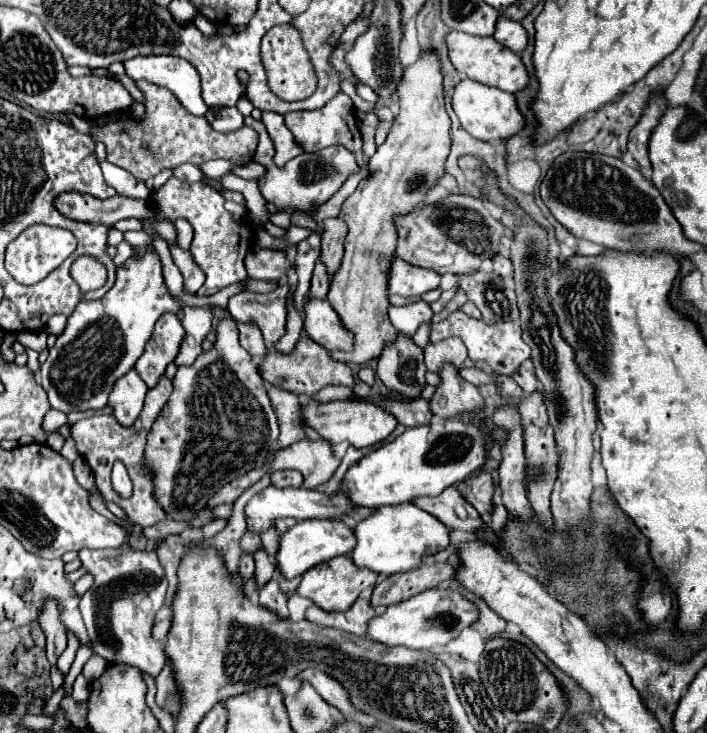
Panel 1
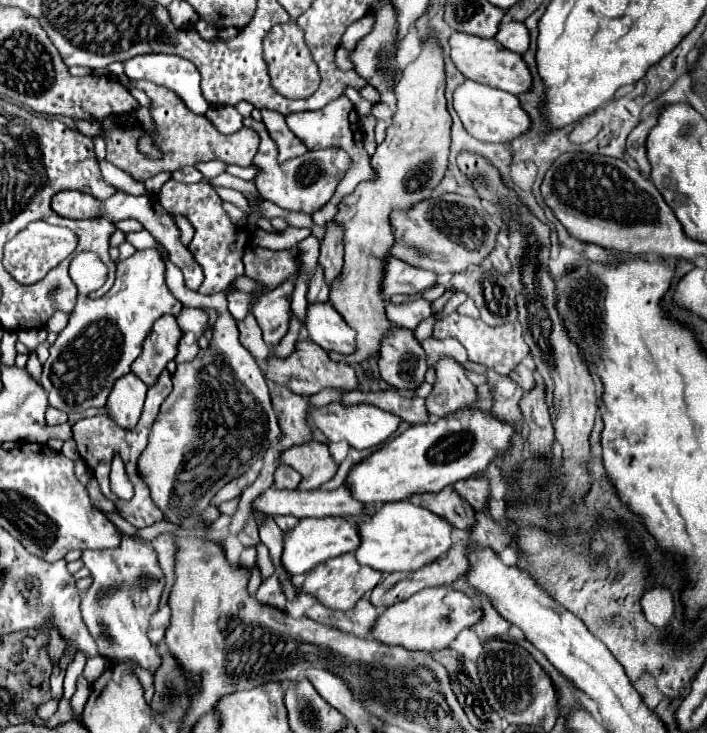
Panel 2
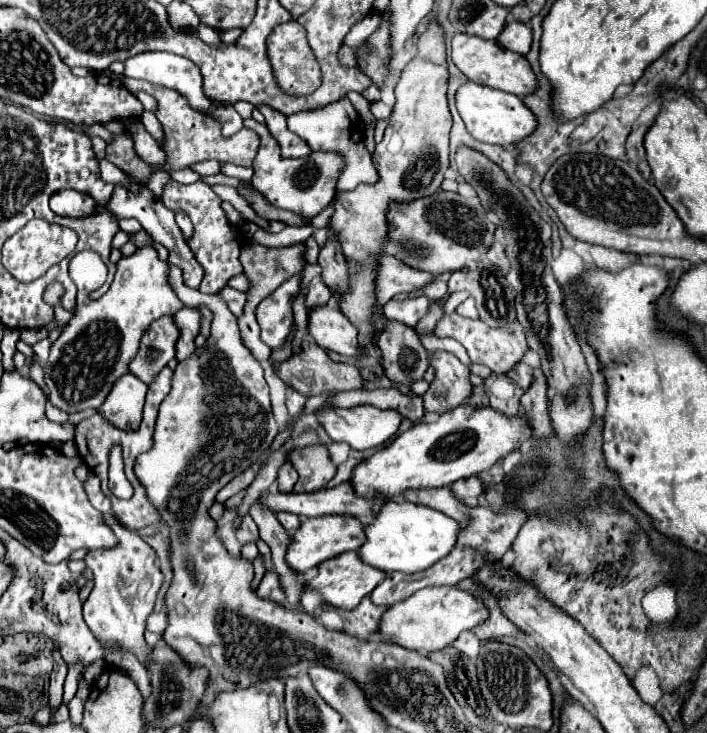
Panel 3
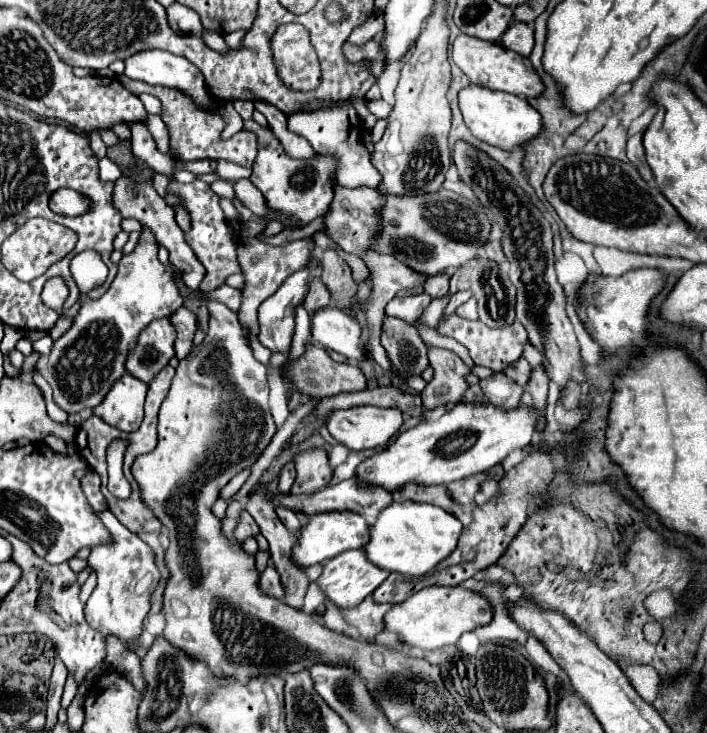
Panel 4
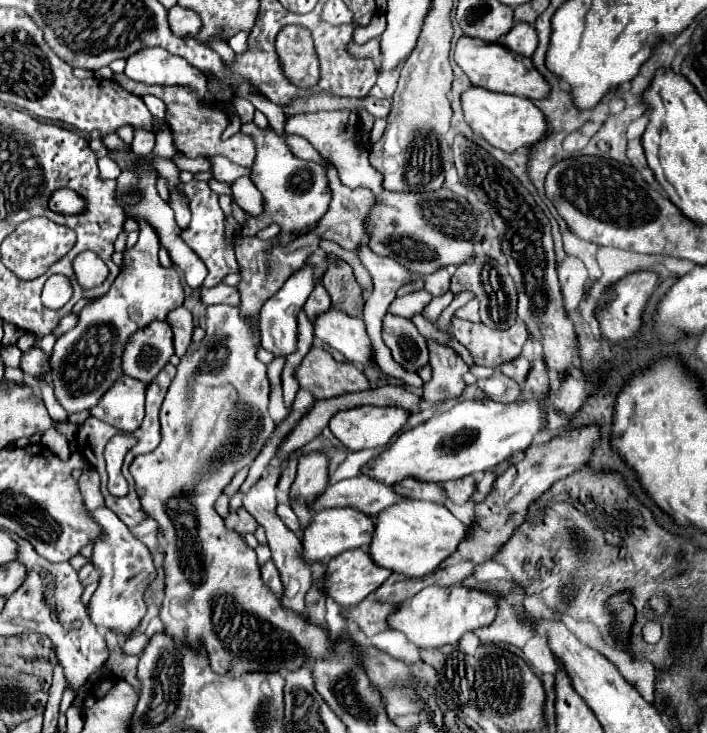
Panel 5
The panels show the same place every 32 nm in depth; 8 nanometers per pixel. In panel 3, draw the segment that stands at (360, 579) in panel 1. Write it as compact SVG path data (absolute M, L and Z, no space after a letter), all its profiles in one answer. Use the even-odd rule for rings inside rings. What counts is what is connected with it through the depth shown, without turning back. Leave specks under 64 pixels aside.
M344 552L344 554L336 556L336 558L330 558L330 560L324 560L322 564L318 564L318 574L306 582L306 588L318 590L320 596L322 596L322 600L324 600L324 604L328 604L332 608L352 610L384 578L386 578L386 572L380 572L380 570L364 564L358 558L358 552Z

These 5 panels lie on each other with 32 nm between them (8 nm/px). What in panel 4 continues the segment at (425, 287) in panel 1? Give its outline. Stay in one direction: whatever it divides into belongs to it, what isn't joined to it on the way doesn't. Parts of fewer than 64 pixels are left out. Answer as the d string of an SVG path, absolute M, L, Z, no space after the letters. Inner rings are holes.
M372 250L366 254L364 262L366 262L366 266L370 268L370 272L372 272L372 282L374 282L374 289L372 290L371 297L366 303L365 322L367 325L368 344L374 360L384 370L392 373L392 366L390 366L386 351L380 344L380 335L382 333L383 324L382 320L385 317L386 304L388 304L400 290L412 290L412 288L424 284L428 276L418 274L418 272L412 272L412 268L408 268L406 264L400 264L400 260L396 260L394 256L384 256L384 254L378 254L378 252L372 252Z

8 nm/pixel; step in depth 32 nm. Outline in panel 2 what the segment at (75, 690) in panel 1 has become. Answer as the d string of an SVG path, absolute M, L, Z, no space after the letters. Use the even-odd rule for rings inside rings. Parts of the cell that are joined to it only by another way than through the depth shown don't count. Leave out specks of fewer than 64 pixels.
M80 676L76 682L76 692L72 696L72 706L78 716L82 714L82 706L86 704L86 700L88 700L88 680L84 676Z

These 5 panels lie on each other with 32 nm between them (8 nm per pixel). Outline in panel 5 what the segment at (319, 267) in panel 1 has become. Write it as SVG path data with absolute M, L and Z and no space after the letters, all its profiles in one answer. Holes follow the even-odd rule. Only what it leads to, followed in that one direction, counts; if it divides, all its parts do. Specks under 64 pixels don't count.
M316 282L316 288L312 290L312 294L308 296L306 304L304 304L304 310L308 314L310 320L314 320L320 312L326 312L330 308L330 300L328 300L328 292L326 288L322 286L322 282Z

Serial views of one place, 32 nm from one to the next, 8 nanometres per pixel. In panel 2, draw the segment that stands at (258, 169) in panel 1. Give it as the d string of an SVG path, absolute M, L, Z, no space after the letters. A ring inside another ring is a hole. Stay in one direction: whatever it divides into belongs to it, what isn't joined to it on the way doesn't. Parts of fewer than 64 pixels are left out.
M250 165L246 167L242 166L228 166L228 174L232 174L243 180L253 180L258 174L259 168L255 165Z

